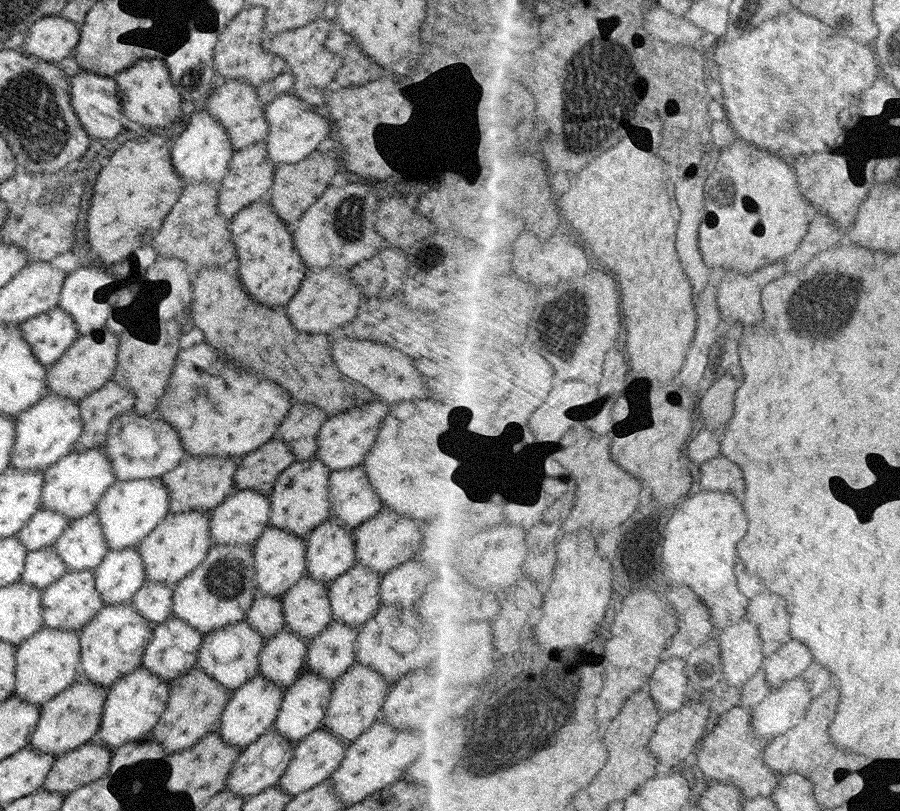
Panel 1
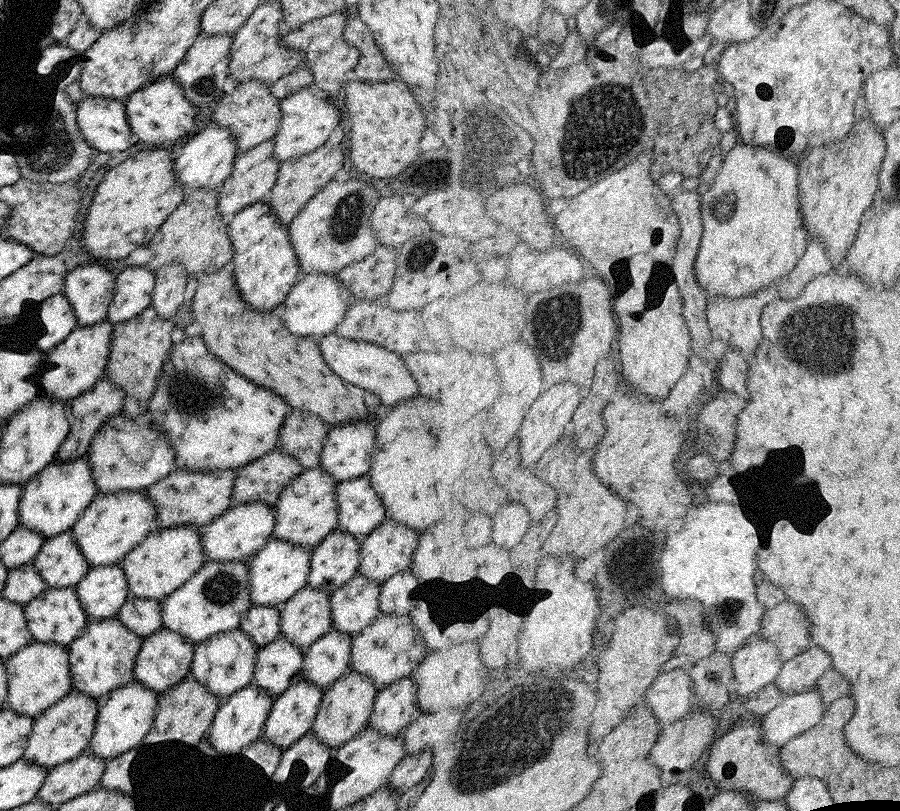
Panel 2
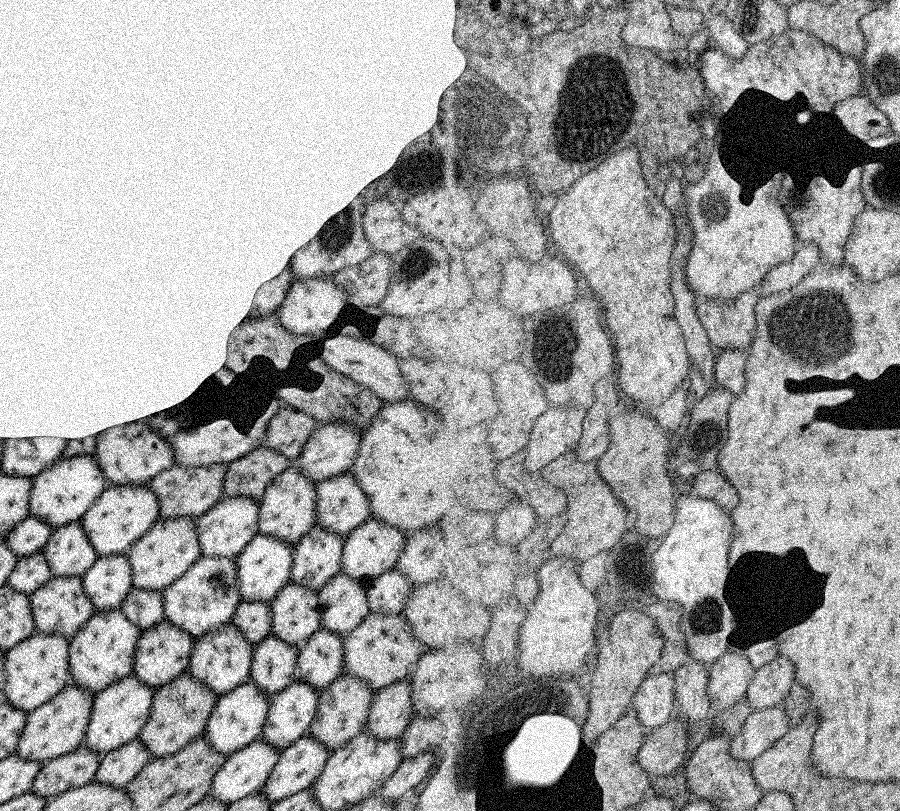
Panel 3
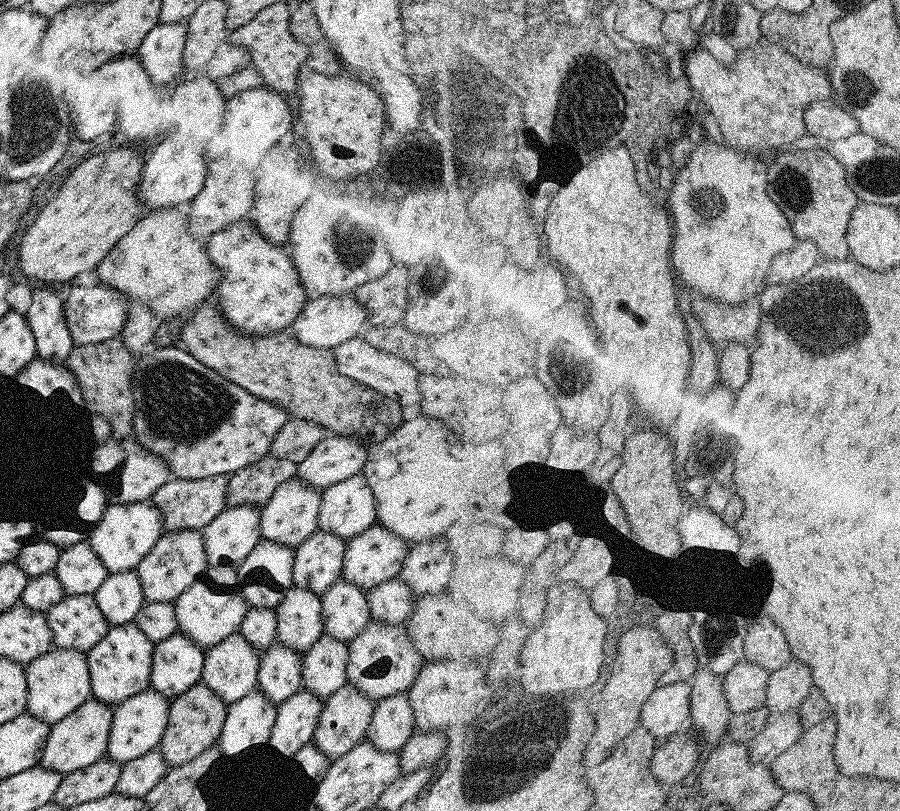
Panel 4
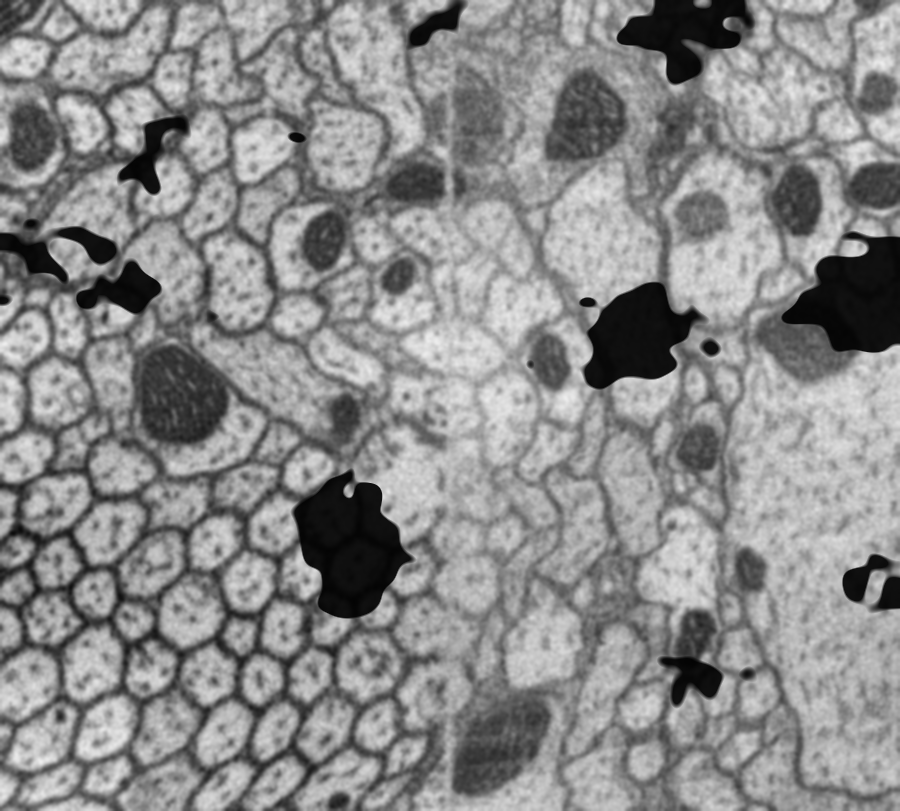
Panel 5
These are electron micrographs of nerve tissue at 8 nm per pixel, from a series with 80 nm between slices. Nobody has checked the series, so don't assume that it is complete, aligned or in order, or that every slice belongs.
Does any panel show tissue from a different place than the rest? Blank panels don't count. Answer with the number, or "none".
none

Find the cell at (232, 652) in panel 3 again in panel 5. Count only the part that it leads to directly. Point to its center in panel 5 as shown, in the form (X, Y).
(209, 674)

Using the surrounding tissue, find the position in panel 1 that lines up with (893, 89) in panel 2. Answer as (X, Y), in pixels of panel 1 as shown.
(872, 105)

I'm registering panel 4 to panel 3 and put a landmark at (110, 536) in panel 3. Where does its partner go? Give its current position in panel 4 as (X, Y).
(123, 547)

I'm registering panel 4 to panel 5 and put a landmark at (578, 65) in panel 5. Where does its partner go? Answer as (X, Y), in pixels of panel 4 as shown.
(578, 58)

